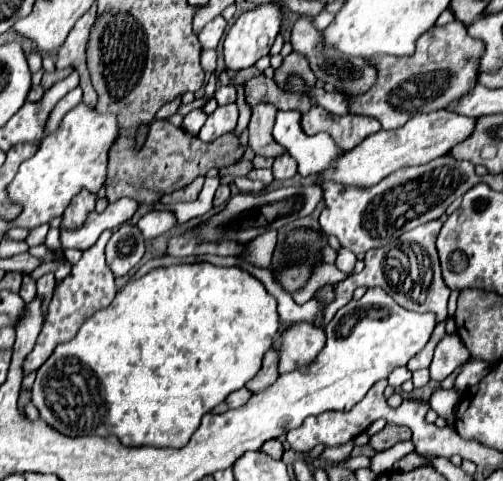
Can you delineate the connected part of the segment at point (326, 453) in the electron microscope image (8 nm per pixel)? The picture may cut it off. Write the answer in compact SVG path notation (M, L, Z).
M351 440L344 445L327 447L320 455L320 458L321 460L328 460L331 462L339 462L341 460L347 459L350 456L354 445L354 441Z

